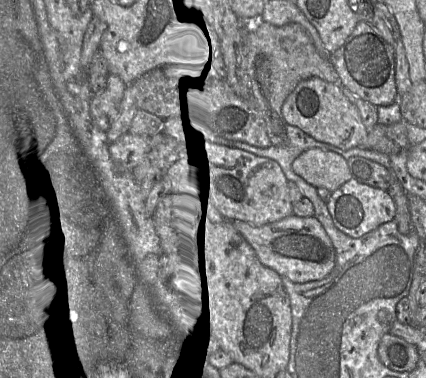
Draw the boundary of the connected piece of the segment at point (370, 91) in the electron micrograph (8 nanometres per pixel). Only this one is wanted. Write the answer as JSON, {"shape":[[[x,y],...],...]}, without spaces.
{"shape":[[[360,21],[346,42],[330,54],[341,84],[355,96],[377,106],[388,106],[398,100],[395,82],[395,52],[379,31]]]}

